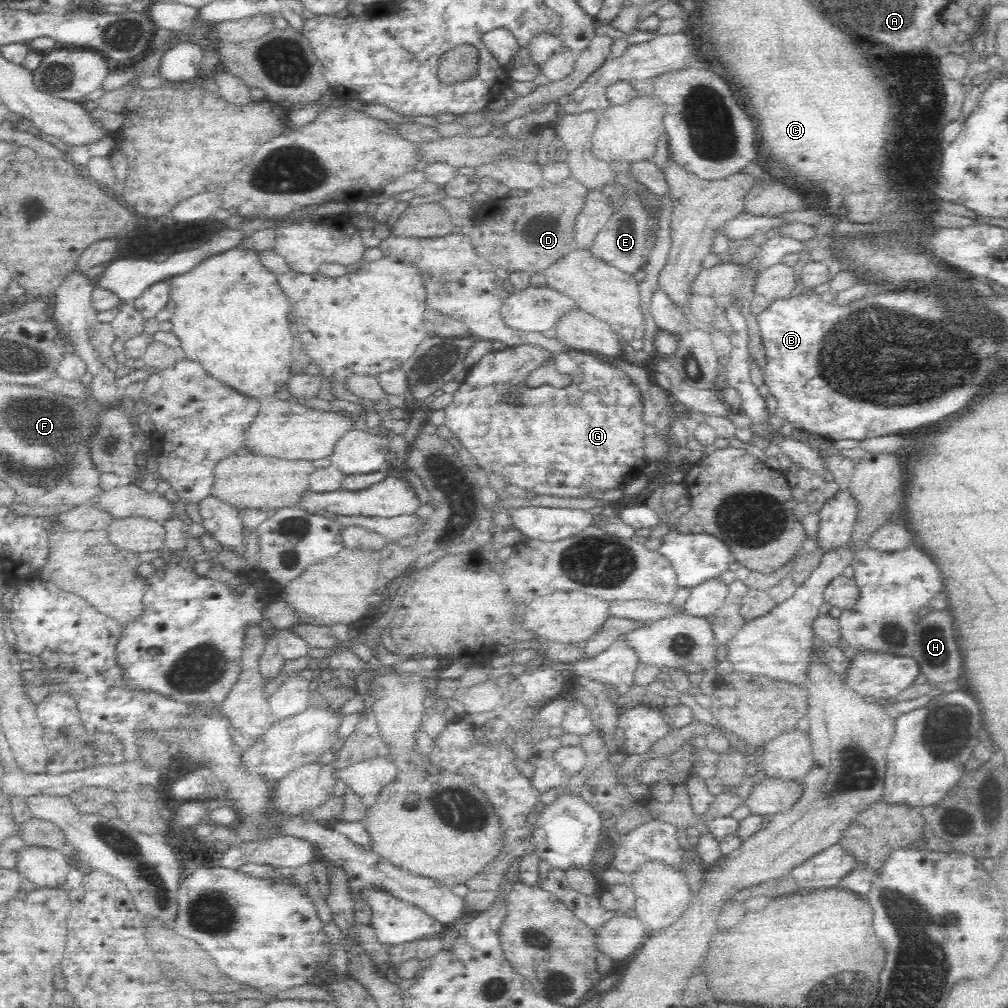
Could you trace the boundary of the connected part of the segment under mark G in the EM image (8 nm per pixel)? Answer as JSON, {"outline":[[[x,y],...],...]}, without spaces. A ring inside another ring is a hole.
{"outline":[[[530,345],[490,351],[484,355],[467,370],[453,401],[444,408],[446,428],[476,459],[477,469],[502,476],[509,486],[558,498],[595,497],[608,490],[623,489],[644,474],[650,461],[645,454],[647,424],[643,419],[640,387],[626,371],[612,366],[603,357],[576,350],[553,356],[558,374],[568,374],[572,378],[568,388],[556,390],[550,384],[540,388],[526,386],[528,374],[544,366],[548,357],[548,351]]]}

